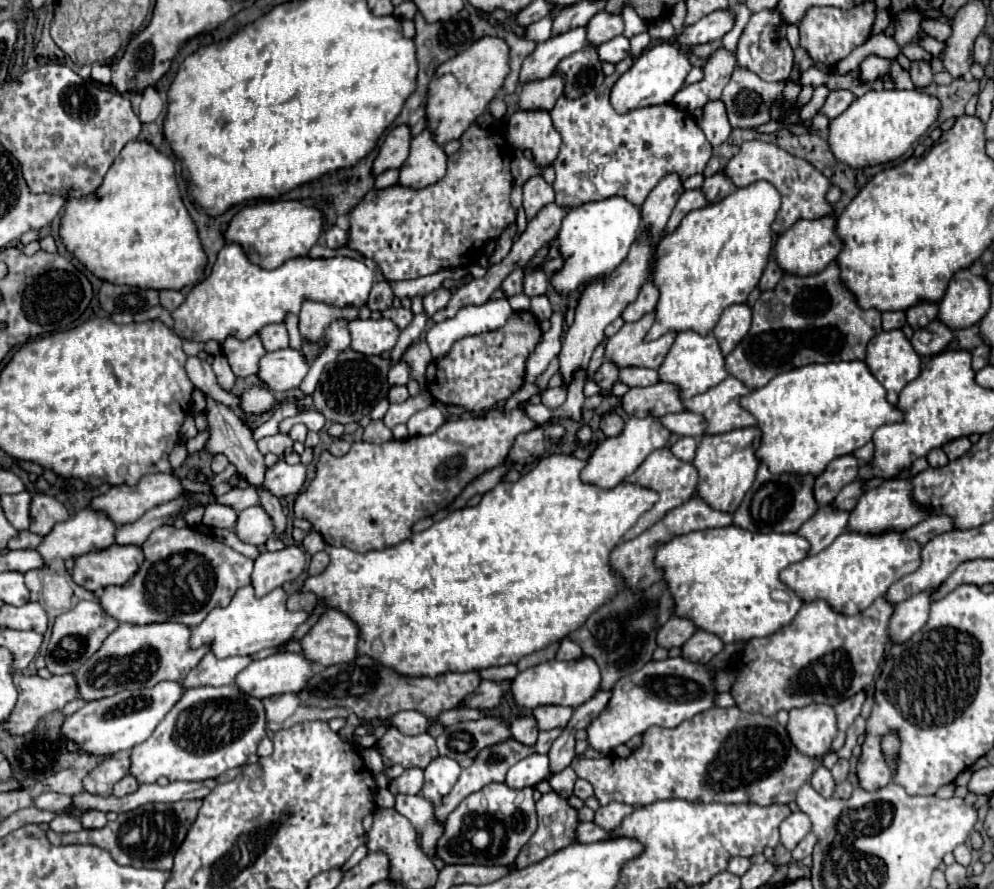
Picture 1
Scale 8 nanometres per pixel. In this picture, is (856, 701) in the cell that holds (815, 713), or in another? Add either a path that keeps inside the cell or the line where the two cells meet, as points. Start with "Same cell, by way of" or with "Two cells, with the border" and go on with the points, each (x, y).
Two cells, with the border (835, 707), (835, 709), (837, 710), (838, 728), (840, 732)

